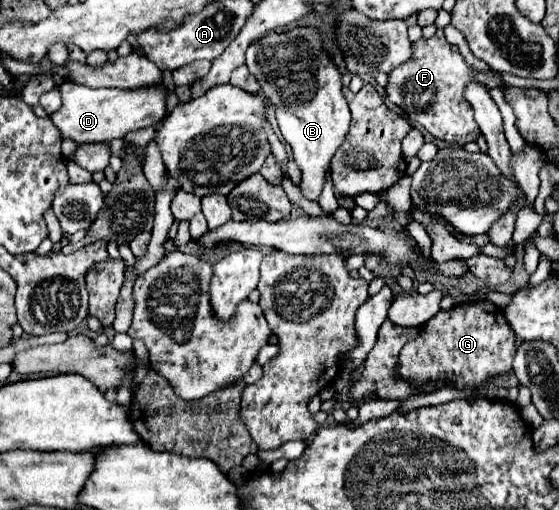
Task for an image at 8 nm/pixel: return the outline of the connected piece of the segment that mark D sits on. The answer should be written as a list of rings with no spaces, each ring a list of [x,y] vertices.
[[[70,81],[60,87],[62,107],[50,115],[62,137],[80,143],[106,143],[122,139],[128,131],[138,131],[156,125],[166,115],[166,87],[162,83],[138,89],[88,89]]]

